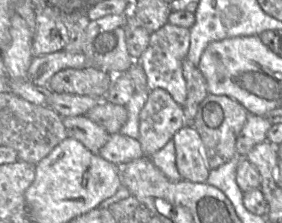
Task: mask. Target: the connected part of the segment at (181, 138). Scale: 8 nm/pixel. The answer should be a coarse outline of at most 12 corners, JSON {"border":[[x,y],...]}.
{"border":[[193,126],[173,136],[182,179],[206,182],[210,169]]}

